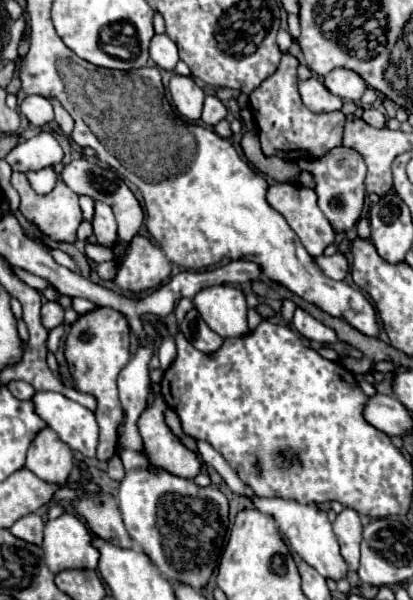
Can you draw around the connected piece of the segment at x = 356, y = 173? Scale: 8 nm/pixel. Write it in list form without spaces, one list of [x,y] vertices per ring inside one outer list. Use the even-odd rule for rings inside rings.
[[[336,147],[330,153],[326,153],[324,157],[318,159],[302,159],[300,161],[300,169],[310,171],[314,181],[316,181],[316,195],[318,195],[318,207],[322,209],[322,213],[326,215],[326,219],[330,221],[330,225],[334,227],[336,233],[344,233],[350,231],[364,209],[364,177],[366,177],[366,165],[364,159],[360,157],[358,151],[348,149],[348,147]]]

